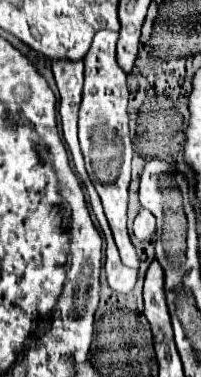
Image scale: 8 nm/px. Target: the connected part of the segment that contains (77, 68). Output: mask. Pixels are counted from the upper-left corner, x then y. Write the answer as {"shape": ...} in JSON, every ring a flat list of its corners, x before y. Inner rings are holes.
{"shape":[[58,60,52,62,52,72,56,78,56,86,60,92,60,116,62,116,62,134,70,148,76,170,84,170,84,158,78,146,78,108,82,98,84,84,84,66,82,62]]}

